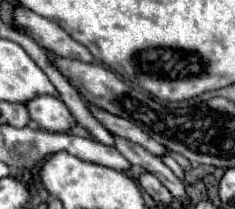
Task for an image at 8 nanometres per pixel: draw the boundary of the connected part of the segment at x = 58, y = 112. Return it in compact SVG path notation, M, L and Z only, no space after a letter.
M38 95L26 103L30 119L36 121L42 129L58 133L74 125L74 117L68 107L54 95Z

